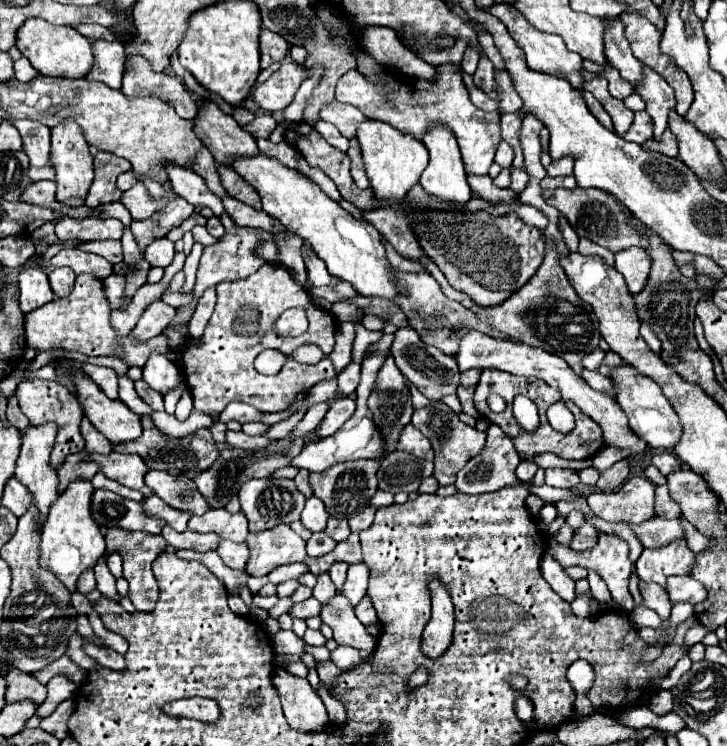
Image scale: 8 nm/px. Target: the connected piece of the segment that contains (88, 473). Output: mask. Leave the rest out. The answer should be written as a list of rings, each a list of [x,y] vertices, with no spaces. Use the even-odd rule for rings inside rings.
[[[86,452],[70,454],[70,456],[64,460],[62,466],[56,470],[56,474],[58,474],[58,478],[60,478],[60,484],[58,484],[58,492],[60,492],[60,494],[68,488],[70,482],[74,482],[74,480],[92,480],[94,474],[98,472],[96,464],[84,462],[84,456],[86,456]]]

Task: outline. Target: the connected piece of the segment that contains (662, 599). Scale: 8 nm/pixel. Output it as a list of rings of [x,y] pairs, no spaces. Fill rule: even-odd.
[[[640,582],[640,594],[644,598],[644,604],[652,610],[658,612],[660,618],[666,618],[670,614],[670,600],[668,600],[668,594],[662,586],[658,584],[650,584],[650,582]]]

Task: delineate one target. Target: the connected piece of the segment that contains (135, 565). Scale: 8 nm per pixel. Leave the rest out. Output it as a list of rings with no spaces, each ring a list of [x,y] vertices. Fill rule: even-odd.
[[[116,527],[108,530],[105,535],[105,555],[118,552],[118,554],[122,556],[124,578],[126,578],[128,584],[130,584],[128,598],[132,600],[132,604],[136,606],[136,610],[142,610],[142,612],[146,610],[146,612],[150,612],[159,598],[158,584],[152,568],[150,568],[150,564],[152,564],[152,560],[156,560],[156,558],[164,552],[167,542],[161,534],[146,534],[144,538],[140,538],[140,536],[136,536],[136,534],[144,534],[144,532],[130,532],[130,530],[120,530],[120,528]]]

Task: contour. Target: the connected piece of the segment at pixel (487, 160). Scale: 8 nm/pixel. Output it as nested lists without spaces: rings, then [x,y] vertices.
[[[442,64],[436,68],[436,72],[440,72],[440,80],[428,84],[426,80],[410,76],[400,75],[399,78],[390,70],[384,84],[376,85],[368,84],[368,80],[364,80],[364,76],[353,69],[338,80],[336,100],[342,104],[352,104],[360,108],[366,118],[386,122],[396,130],[414,136],[416,140],[422,140],[422,136],[432,126],[450,128],[458,140],[466,174],[486,176],[500,142],[500,112],[484,112],[472,104],[462,76],[458,74],[454,64]]]

